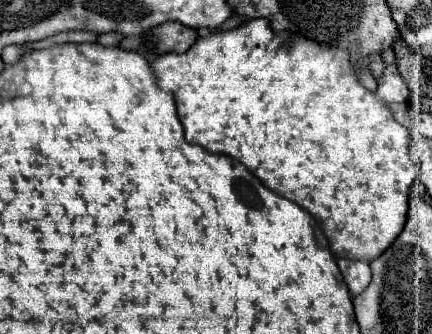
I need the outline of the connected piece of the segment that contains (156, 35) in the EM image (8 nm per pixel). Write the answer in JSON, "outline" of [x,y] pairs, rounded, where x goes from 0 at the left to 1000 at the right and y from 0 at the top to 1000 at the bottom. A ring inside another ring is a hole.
{"outline":[[[387,66],[350,84],[331,102],[331,126],[322,138],[322,156],[354,186],[354,174],[391,156],[433,156],[442,132],[456,120],[456,90],[433,84],[414,66]]]}

